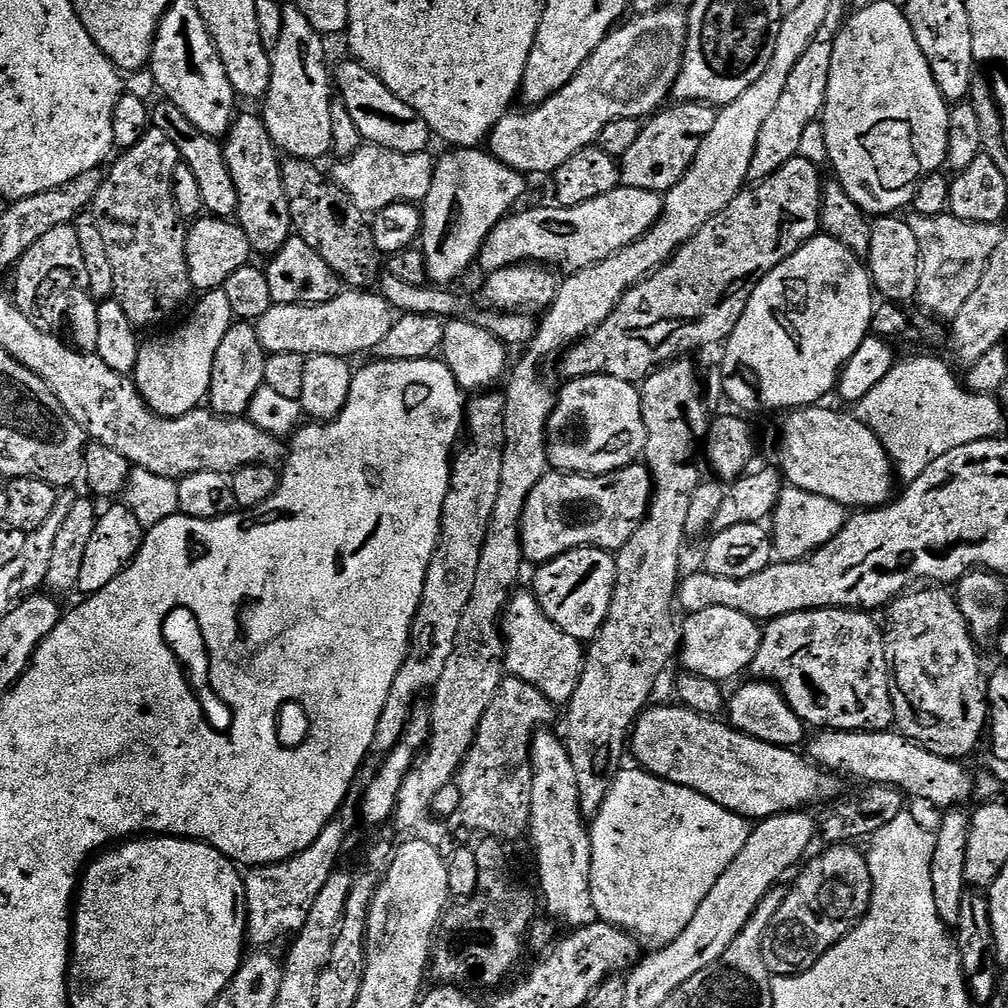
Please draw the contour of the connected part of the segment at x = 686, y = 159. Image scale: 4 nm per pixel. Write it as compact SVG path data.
M683 102L675 106L677 108L665 107L657 111L641 127L638 142L634 142L634 146L630 146L630 150L619 157L620 182L623 187L666 194L684 177L686 170L694 162L706 134L714 130L717 109L707 104Z

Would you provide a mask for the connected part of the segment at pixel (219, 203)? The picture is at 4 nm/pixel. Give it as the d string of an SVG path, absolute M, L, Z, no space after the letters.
M161 99L159 103L151 105L151 127L166 133L174 142L174 146L178 146L182 163L190 170L194 170L194 178L198 178L198 186L202 189L205 209L213 216L235 217L240 210L240 198L224 157L221 141L217 137L202 134L202 130L198 130L198 126L194 126L194 122L190 122L190 118L186 118L186 114L174 102Z

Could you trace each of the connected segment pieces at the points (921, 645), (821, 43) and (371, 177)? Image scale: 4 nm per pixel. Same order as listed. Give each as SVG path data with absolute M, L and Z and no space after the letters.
M932 586L929 587L929 589L929 592L914 593L915 591L913 591L911 594L906 594L895 601L890 608L890 613L892 612L890 668L894 673L894 703L896 705L895 727L899 729L907 739L913 740L916 744L920 744L926 750L930 750L942 758L950 758L951 760L964 762L967 761L967 756L979 746L980 739L985 739L986 729L989 727L988 680L986 679L986 671L984 672L983 666L980 665L981 649L978 647L976 641L972 639L972 632L968 629L968 623L962 614L962 610L958 606L955 595L940 586Z
M817 38L806 50L804 56L800 59L793 73L790 74L789 81L786 82L785 92L775 106L770 118L762 125L762 132L758 135L757 150L754 154L753 164L750 166L749 174L753 181L763 182L775 172L780 172L784 166L795 156L800 155L802 146L802 134L811 124L817 123L821 119L824 111L824 101L828 99L828 83L830 82L830 62L832 61L832 40L826 38Z
M363 146L349 159L341 159L330 172L331 179L366 214L375 214L395 204L419 205L430 194L436 160L428 152L402 154L389 148Z

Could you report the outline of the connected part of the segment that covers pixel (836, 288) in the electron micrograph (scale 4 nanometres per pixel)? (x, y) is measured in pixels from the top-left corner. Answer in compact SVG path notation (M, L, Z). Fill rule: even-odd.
M818 234L779 264L752 292L738 326L734 326L734 334L723 349L724 372L728 375L724 380L725 394L748 412L765 408L768 412L788 414L819 405L823 401L820 399L837 387L848 360L869 339L874 311L872 296L872 277L861 257L834 237Z

